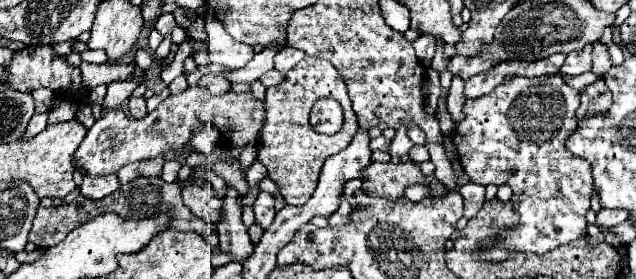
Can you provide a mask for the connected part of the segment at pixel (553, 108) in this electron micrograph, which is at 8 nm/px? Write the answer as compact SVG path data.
M539 76L539 78L507 78L499 88L489 94L467 100L463 106L465 120L453 130L453 144L457 148L461 166L471 182L475 184L509 184L513 188L513 210L519 214L517 232L511 236L503 236L491 248L481 248L479 258L485 262L503 262L505 258L493 258L491 252L507 250L513 252L533 252L543 254L555 250L561 244L573 242L587 234L585 214L589 210L589 200L593 192L591 165L583 158L571 156L565 150L567 136L575 130L577 118L575 112L579 108L579 90L571 88L563 76Z

